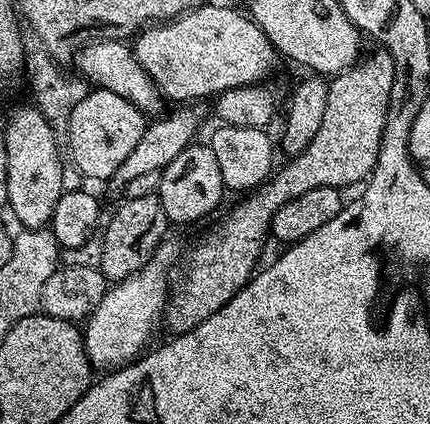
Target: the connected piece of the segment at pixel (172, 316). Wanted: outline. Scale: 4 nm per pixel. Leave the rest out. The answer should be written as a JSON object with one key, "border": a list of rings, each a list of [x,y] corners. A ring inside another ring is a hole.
{"border":[[[374,49],[371,55],[363,54],[347,71],[333,76],[328,83],[328,102],[316,137],[300,154],[287,158],[287,163],[282,168],[279,166],[262,186],[239,198],[242,200],[211,231],[204,232],[187,251],[185,248],[168,279],[164,323],[171,327],[171,332],[198,327],[254,278],[262,246],[270,235],[270,218],[280,205],[288,205],[292,197],[300,197],[308,189],[347,189],[353,183],[369,179],[378,160],[380,137],[392,97],[393,72],[390,54]]]}

